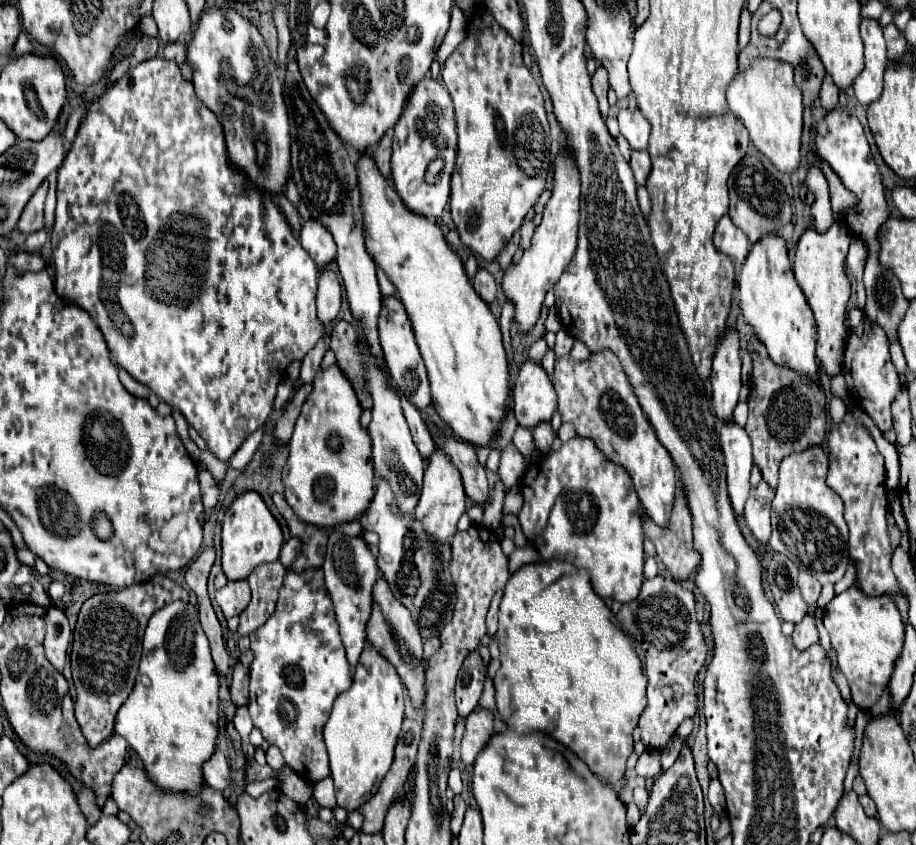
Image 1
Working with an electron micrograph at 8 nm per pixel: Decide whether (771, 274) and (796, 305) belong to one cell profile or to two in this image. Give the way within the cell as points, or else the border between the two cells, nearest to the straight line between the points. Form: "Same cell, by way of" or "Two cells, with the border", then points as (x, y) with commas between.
Same cell, by way of (778, 293)

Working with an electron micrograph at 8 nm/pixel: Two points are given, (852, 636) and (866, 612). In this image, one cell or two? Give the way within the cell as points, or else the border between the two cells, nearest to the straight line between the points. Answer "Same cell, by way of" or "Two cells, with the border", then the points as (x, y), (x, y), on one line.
Same cell, by way of (863, 633)

